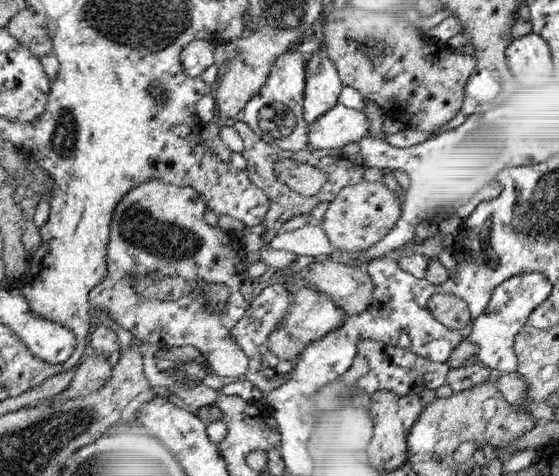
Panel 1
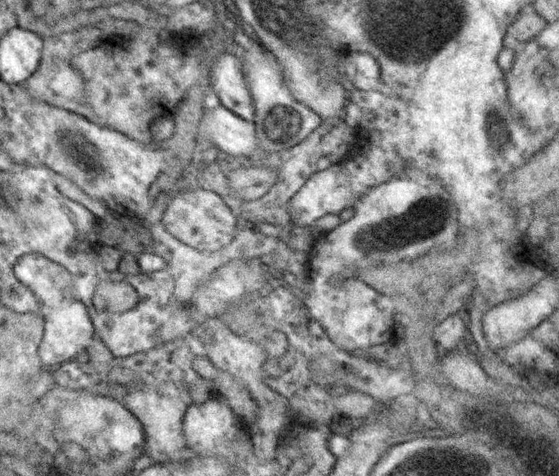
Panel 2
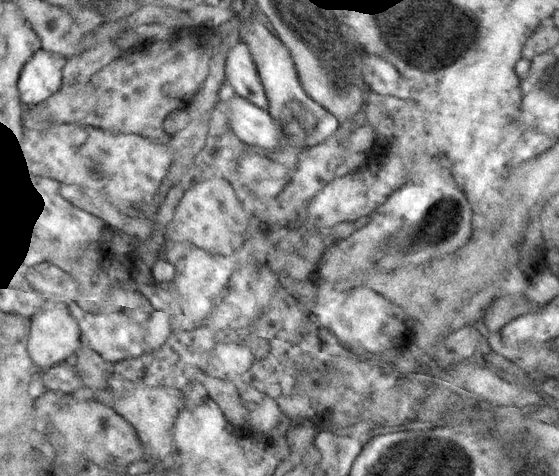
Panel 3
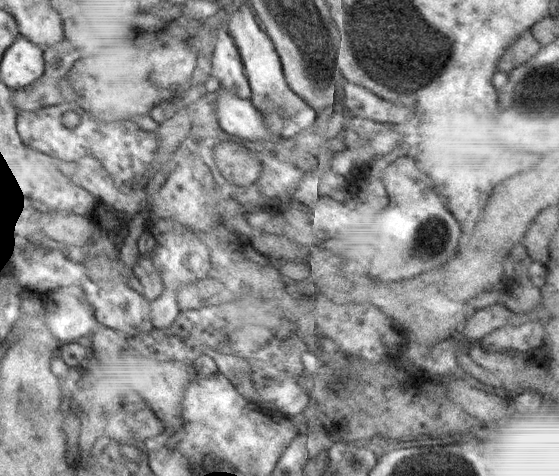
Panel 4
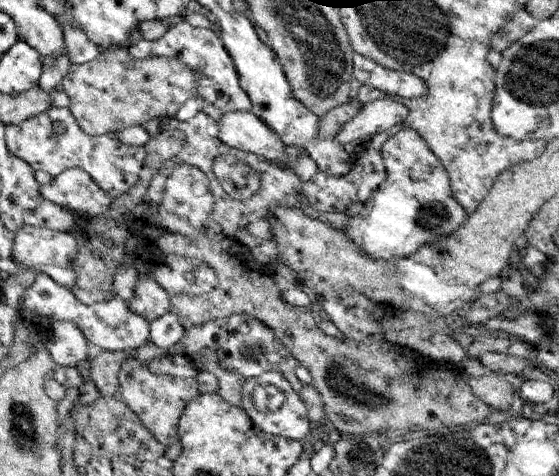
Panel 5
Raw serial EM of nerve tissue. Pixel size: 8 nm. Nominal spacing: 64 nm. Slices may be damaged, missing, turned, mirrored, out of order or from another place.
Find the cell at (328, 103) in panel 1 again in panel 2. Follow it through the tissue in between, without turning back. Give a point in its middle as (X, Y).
(228, 81)

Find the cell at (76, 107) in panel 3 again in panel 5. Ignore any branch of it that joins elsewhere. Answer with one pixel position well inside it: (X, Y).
(10, 110)

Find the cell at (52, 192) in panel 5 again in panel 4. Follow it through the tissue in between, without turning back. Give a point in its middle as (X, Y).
(89, 176)

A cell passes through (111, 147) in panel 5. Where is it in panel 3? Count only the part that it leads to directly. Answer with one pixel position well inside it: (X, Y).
(130, 172)

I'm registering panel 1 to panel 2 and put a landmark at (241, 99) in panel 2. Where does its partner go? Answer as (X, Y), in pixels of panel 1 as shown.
(318, 98)

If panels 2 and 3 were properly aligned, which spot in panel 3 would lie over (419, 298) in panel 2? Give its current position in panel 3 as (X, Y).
(432, 307)

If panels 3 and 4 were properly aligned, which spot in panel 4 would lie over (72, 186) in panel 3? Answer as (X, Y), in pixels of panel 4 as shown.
(72, 164)

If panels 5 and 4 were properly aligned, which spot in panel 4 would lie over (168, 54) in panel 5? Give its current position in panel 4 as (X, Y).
(174, 43)

